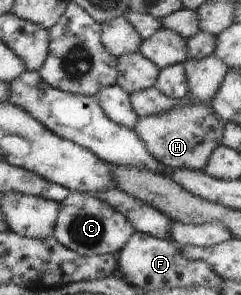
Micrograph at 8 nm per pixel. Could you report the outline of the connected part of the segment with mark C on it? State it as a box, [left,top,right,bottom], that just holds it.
[53,192,137,257]

